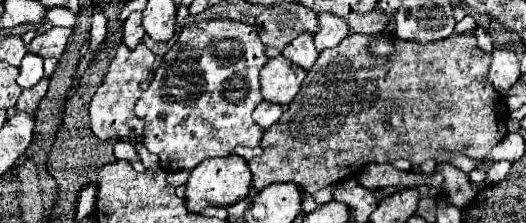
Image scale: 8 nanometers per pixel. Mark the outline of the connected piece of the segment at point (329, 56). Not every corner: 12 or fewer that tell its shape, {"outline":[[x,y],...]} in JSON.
{"outline":[[471,32],[319,52],[247,162],[303,192],[505,138]]}

